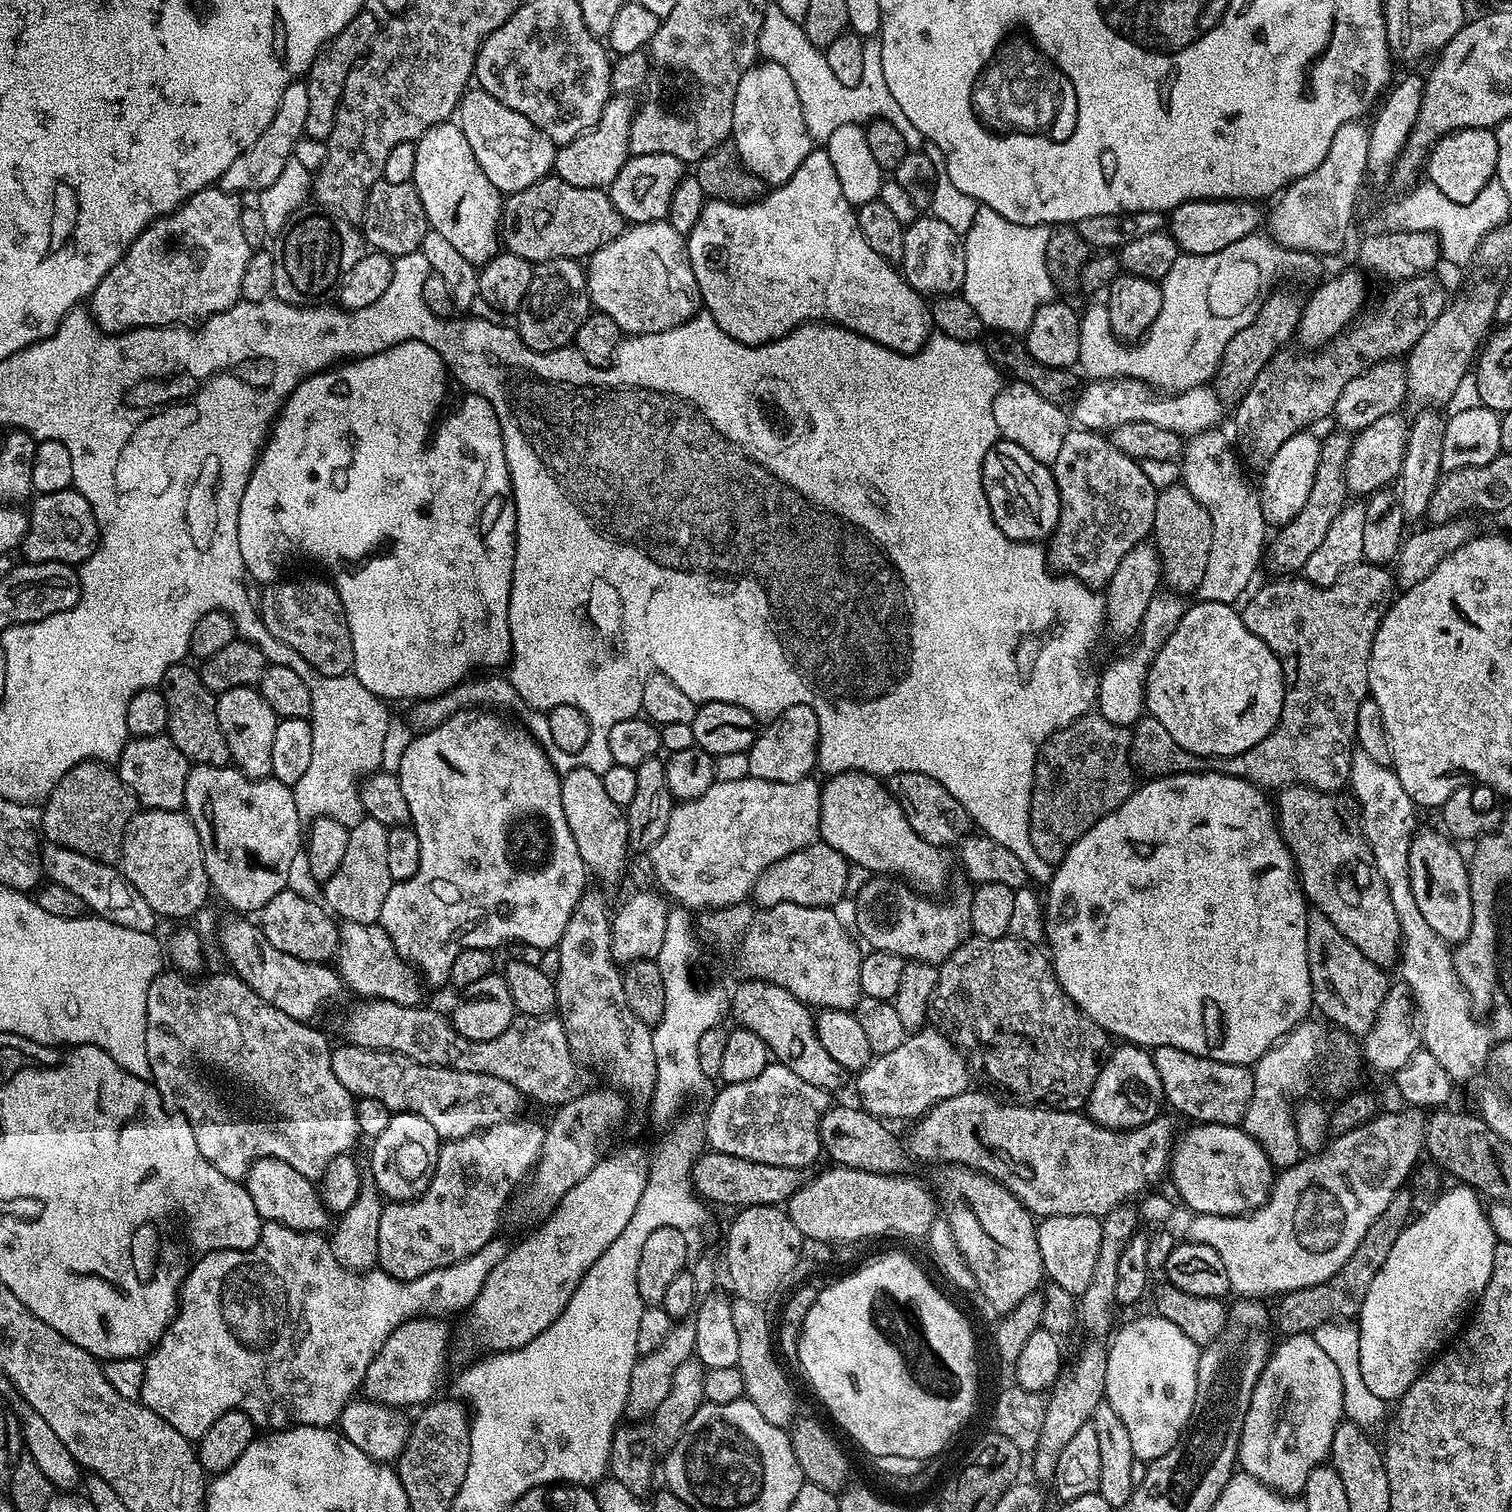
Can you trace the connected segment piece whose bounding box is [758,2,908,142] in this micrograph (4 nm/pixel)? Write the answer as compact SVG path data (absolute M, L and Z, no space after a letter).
M772 2L762 18L758 53L767 63L782 66L786 74L790 74L790 82L794 82L798 90L802 118L813 141L826 142L840 126L860 124L877 118L888 120L891 124L907 125L906 114L902 114L902 106L894 102L882 74L882 46L879 39L872 38L865 43L864 77L857 88L847 88L838 82L838 78L834 78L834 70L830 70L830 62L826 62L823 51L814 47L810 38L806 38L803 24L794 22L794 18L786 18L780 7Z

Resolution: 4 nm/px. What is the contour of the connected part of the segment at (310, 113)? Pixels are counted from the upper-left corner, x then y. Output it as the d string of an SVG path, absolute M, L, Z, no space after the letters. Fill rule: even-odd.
M371 10L359 12L354 18L350 18L350 22L346 22L346 26L336 37L324 45L323 50L316 55L315 62L308 67L306 83L310 107L306 110L304 123L304 136L307 139L327 141L328 135L334 130L334 118L340 105L342 90L346 86L348 72L364 59L381 27L381 21L376 21Z

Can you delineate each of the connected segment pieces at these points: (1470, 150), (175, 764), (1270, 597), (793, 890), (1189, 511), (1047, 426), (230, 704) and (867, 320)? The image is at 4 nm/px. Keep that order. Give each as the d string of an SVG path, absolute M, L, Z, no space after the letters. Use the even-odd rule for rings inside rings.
M1459 128L1443 136L1426 156L1426 180L1453 202L1473 201L1484 186L1492 181L1498 166L1496 134L1490 128Z
M166 734L129 739L118 761L122 782L135 796L137 805L144 810L153 808L171 812L181 811L184 806L189 767L190 761Z
M1367 562L1351 564L1334 583L1325 588L1313 588L1312 585L1303 578L1276 579L1280 580L1274 581L1273 584L1266 585L1265 588L1258 589L1256 593L1253 591L1251 595L1247 597L1247 600L1249 599L1248 605L1242 608L1242 615L1244 617L1244 625L1251 628L1252 633L1260 638L1272 652L1276 653L1284 675L1290 681L1290 687L1284 693L1284 705L1282 706L1282 714L1280 715L1278 726L1266 738L1262 738L1262 742L1258 742L1258 746L1254 746L1250 750L1246 750L1237 756L1196 756L1194 753L1185 750L1182 746L1178 746L1178 742L1174 742L1174 738L1170 738L1170 734L1166 731L1166 726L1162 726L1162 722L1158 722L1158 718L1154 718L1151 714L1144 714L1136 721L1134 727L1131 729L1131 734L1132 762L1143 775L1145 772L1145 777L1175 776L1181 772L1217 772L1218 774L1233 776L1234 778L1242 778L1246 782L1256 785L1257 788L1263 788L1265 790L1271 790L1271 788L1272 790L1289 788L1292 784L1301 784L1307 788L1317 788L1318 791L1338 791L1349 787L1350 781L1348 775L1350 774L1350 766L1352 765L1352 753L1356 748L1358 706L1362 706L1362 702L1369 699L1370 696L1368 690L1368 663L1370 662L1372 647L1374 646L1374 634L1382 622L1384 613L1388 610L1388 605L1393 603L1394 597L1397 595L1397 583L1393 573L1389 571L1387 567Z
M813 842L807 848L778 861L760 875L754 889L755 903L762 908L782 902L794 902L798 906L832 908L840 899L845 899L849 867L849 860L838 850L834 850L833 846Z
M1180 482L1161 487L1156 494L1156 513L1152 523L1156 553L1160 555L1162 580L1173 593L1195 593L1206 573L1211 544L1211 520L1198 499Z
M1008 382L994 398L994 422L997 433L1003 439L1014 442L1014 446L1022 446L1030 458L1040 464L1051 465L1058 458L1058 449L1062 447L1062 438L1070 431L1070 416L1061 405L1046 402L1038 390L1025 384Z
M255 687L226 690L216 696L218 726L222 726L222 738L230 746L231 763L252 780L262 780L272 775L270 750L274 746L274 730L277 715Z
M813 147L808 157L802 162L802 166L798 166L798 170L794 170L790 179L785 184L773 187L762 200L756 200L753 204L731 204L721 200L708 200L702 214L698 214L698 223L694 225L694 230L688 233L686 243L690 266L694 270L694 278L698 282L700 298L707 315L712 316L714 322L718 322L718 326L726 335L743 344L755 346L768 344L772 340L781 340L783 336L788 335L795 328L801 327L805 322L835 322L839 327L848 328L851 332L865 336L876 344L889 346L904 346L900 344L914 343L916 328L920 332L929 331L930 314L925 297L916 293L903 275L887 260L880 257L870 247L870 242L866 242L866 234L862 234L862 230L858 226L856 208L842 192L837 171L834 170L834 165L823 147Z

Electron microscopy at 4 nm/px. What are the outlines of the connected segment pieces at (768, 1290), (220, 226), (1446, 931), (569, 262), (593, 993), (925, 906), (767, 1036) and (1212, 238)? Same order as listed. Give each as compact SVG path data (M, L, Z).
M774 1204L762 1206L750 1206L741 1208L735 1213L732 1225L728 1228L728 1237L724 1240L724 1252L722 1251L722 1264L727 1270L728 1280L732 1283L735 1295L742 1300L749 1300L758 1305L763 1305L784 1284L784 1279L796 1268L796 1263L801 1263L804 1236L794 1226L794 1222L783 1207Z
M209 186L194 193L175 212L153 220L90 294L90 315L96 321L97 328L112 334L130 328L192 326L234 307L240 300L242 273L254 251L242 235L240 200L239 195L224 192L219 186Z
M1417 831L1410 846L1410 888L1418 901L1418 910L1426 918L1430 930L1444 939L1445 944L1461 944L1470 934L1472 925L1472 891L1468 885L1468 864L1457 845L1443 831Z
M559 256L553 260L541 260L533 267L530 290L526 290L526 298L522 298L522 306L514 314L514 327L520 333L522 342L530 346L530 350L553 352L559 348L567 348L575 341L578 326L582 326L589 311L588 277L581 261L571 256Z
M592 890L585 891L574 914L570 914L570 922L562 934L558 947L560 969L554 978L555 1011L559 1015L560 1021L564 1023L570 1050L576 1055L576 1059L580 1061L581 1065L587 1066L589 1069L605 1068L608 1071L608 1080L612 1083L609 1085L615 1086L617 1089L644 1088L644 1090L651 1090L656 1084L652 1028L641 1022L634 1014L634 1010L630 1010L630 1006L626 1006L626 990L622 990L624 978L616 959L612 956L612 916L610 908L608 912L607 906L604 905L602 893L592 892Z
M872 878L861 887L856 902L856 928L859 939L872 950L886 950L908 960L941 965L972 932L969 893L960 892L949 904L935 904L935 899L921 894L900 878Z
M744 980L733 991L730 996L730 1016L736 1019L735 1023L746 1030L754 1030L754 1034L758 1034L758 1038L762 1038L762 1042L766 1042L769 1053L779 1063L784 1064L799 1078L805 1082L810 1082L814 1087L825 1088L827 1090L835 1090L844 1084L846 1073L842 1066L838 1066L838 1062L834 1062L834 1058L830 1058L830 1054L826 1054L826 1050L822 1046L822 1042L818 1040L816 1033L816 1022L814 1012L807 1004L803 1004L798 998L794 998L794 994L790 994L786 990L782 990L782 986L774 986L765 980Z
M1191 200L1170 213L1170 234L1185 255L1214 254L1253 235L1264 220L1264 212L1251 200Z

